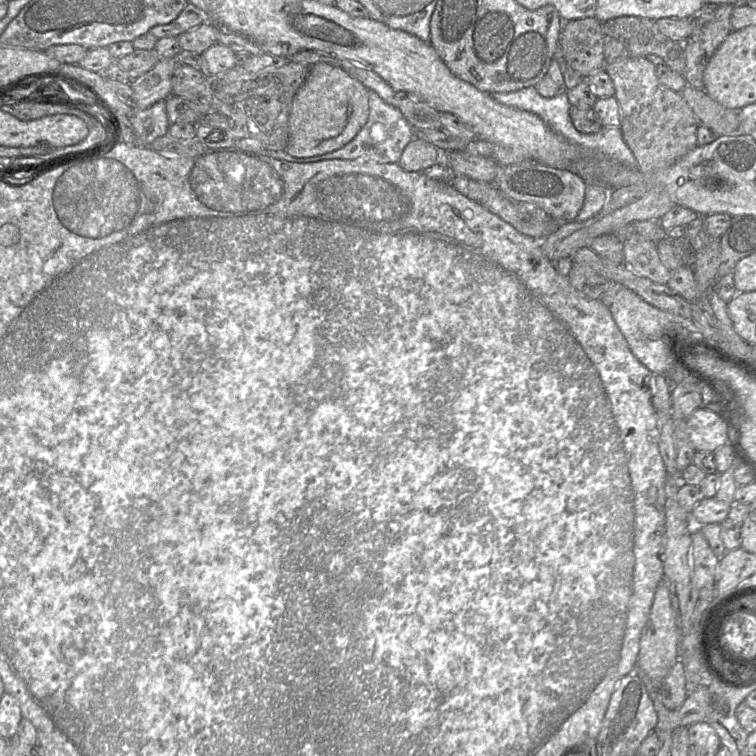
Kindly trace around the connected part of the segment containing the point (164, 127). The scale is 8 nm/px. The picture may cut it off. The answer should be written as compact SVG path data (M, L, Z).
M165 100L143 110L133 109L130 122L135 134L135 145L149 147L156 138L168 134L170 122Z

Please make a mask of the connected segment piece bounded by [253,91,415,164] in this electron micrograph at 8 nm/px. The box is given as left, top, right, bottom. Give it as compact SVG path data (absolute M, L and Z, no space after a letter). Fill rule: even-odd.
M369 91L369 117L356 136L346 145L333 152L308 158L293 157L286 152L273 150L253 150L261 155L270 156L294 163L311 163L330 159L371 160L380 164L398 163L407 144L415 138L415 130L396 107L386 103L376 92Z

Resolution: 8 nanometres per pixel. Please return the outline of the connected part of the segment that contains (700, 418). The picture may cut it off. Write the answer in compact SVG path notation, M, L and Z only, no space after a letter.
M698 408L687 419L687 433L695 451L715 452L731 443L737 434L728 417L709 409Z

